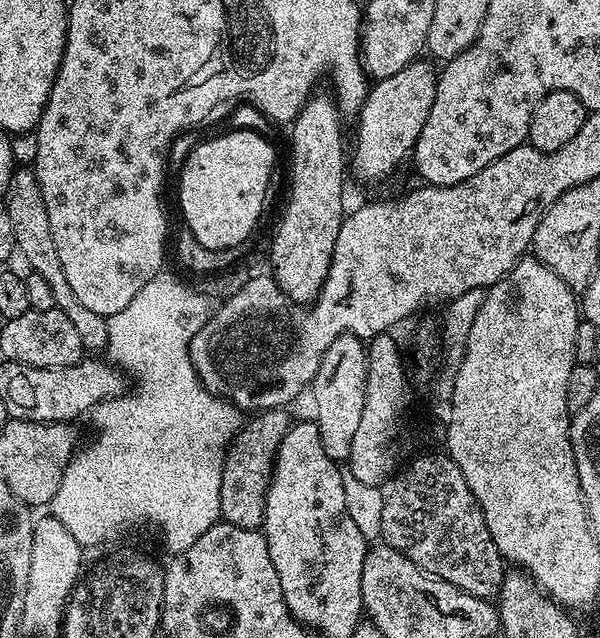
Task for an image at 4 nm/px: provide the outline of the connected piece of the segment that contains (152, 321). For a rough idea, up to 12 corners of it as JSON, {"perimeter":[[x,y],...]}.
{"perimeter":[[154,276],[107,317],[139,383],[90,413],[49,505],[84,546],[221,520],[245,416],[191,364],[197,289]]}

